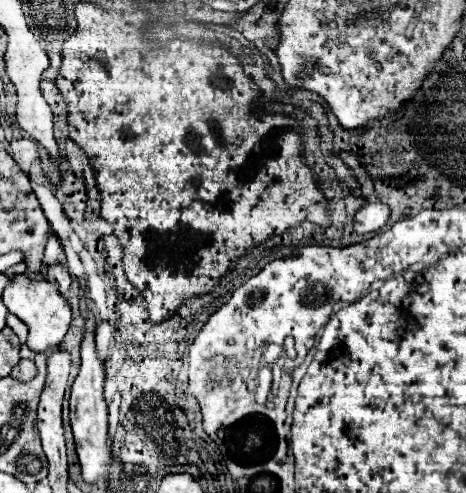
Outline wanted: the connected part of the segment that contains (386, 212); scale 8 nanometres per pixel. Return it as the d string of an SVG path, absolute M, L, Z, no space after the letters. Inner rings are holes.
M382 202L368 204L354 214L354 230L358 234L378 232L386 224L388 216L390 216L390 208L386 204L382 204Z

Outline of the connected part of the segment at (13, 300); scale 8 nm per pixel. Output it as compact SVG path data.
M14 276L12 284L6 286L4 294L2 294L2 302L6 304L6 308L18 316L26 326L28 326L28 346L34 352L48 352L46 348L54 348L62 342L64 334L70 328L70 320L72 320L72 308L66 302L66 298L60 296L56 284L48 282L48 280L34 280L28 276Z

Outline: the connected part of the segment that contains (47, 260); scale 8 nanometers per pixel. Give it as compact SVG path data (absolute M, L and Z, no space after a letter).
M54 236L48 238L48 244L46 244L46 252L44 252L42 262L44 262L44 266L56 264L56 262L64 262L64 250L62 250L62 244L60 244Z

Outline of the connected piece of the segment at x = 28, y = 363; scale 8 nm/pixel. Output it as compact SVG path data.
M20 360L16 364L16 368L12 370L12 378L14 380L20 380L20 382L28 382L36 376L36 366L32 360Z

